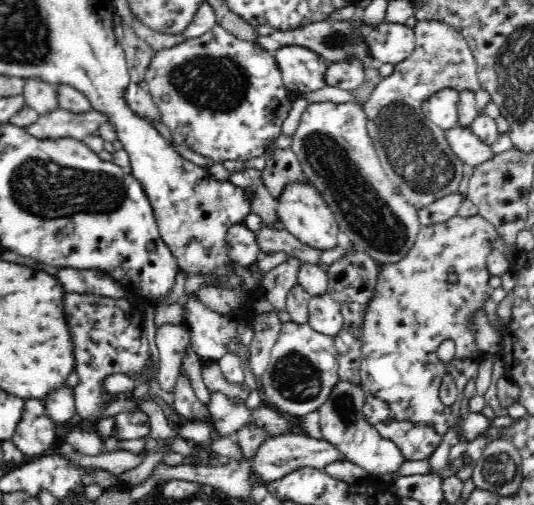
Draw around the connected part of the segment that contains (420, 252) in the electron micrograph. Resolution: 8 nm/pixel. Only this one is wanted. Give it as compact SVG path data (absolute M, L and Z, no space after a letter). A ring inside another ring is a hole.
M455 214L443 223L423 226L413 247L401 261L381 265L362 325L360 376L367 393L385 401L389 408L389 418L433 426L435 432L442 436L458 419L461 392L469 379L477 376L477 369L487 355L477 348L475 332L469 323L475 311L484 309L485 301L492 293L487 259L498 239L496 228L483 216L477 214L461 217ZM449 275L455 275L455 283L449 279ZM445 339L454 341L456 350L453 360L442 363L437 356L437 348ZM445 375L453 377L459 391L459 399L450 406L439 400L439 387Z

